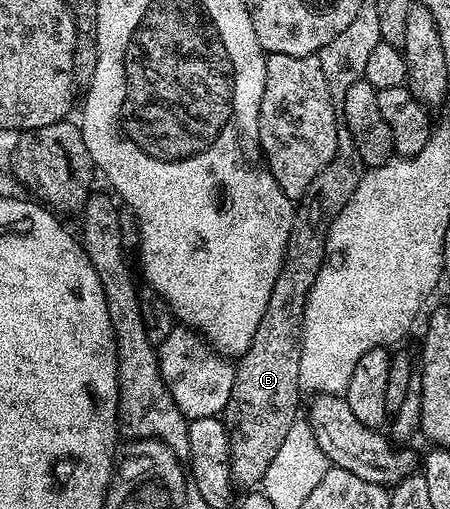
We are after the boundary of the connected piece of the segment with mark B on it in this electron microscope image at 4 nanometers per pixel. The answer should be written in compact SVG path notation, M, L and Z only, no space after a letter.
M344 123L338 124L335 155L331 163L315 175L315 183L311 183L301 200L296 202L284 266L279 279L275 279L275 287L271 287L271 299L267 311L263 311L263 319L259 319L255 339L251 339L251 347L241 354L236 366L231 400L227 403L223 420L229 428L231 471L238 486L257 487L262 484L267 467L271 467L271 459L275 459L291 423L299 420L297 408L303 398L299 384L299 359L305 296L311 291L324 262L325 240L331 223L339 211L343 211L347 199L351 199L359 179L366 172L367 167L359 159L359 151L355 151L355 139L351 139L349 128Z

